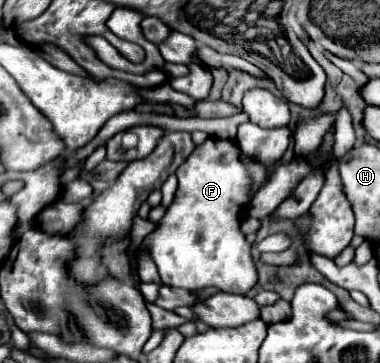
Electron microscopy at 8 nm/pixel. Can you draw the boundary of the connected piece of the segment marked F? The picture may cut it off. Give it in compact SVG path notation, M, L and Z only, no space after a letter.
M208 138L202 146L198 146L190 154L190 158L182 164L182 168L178 168L176 176L178 176L178 192L174 202L160 220L160 226L146 236L146 246L150 248L150 254L158 266L162 284L184 288L190 292L212 286L222 292L246 294L256 284L258 272L250 254L252 246L246 242L244 234L238 228L242 214L250 202L250 196L246 194L250 180L244 164L238 162L238 144L232 140Z

